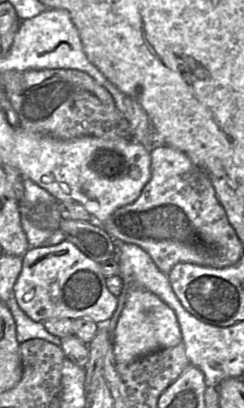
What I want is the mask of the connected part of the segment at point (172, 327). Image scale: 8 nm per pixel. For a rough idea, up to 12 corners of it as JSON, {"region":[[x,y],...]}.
{"region":[[130,290],[113,335],[117,363],[177,346],[175,312]]}

